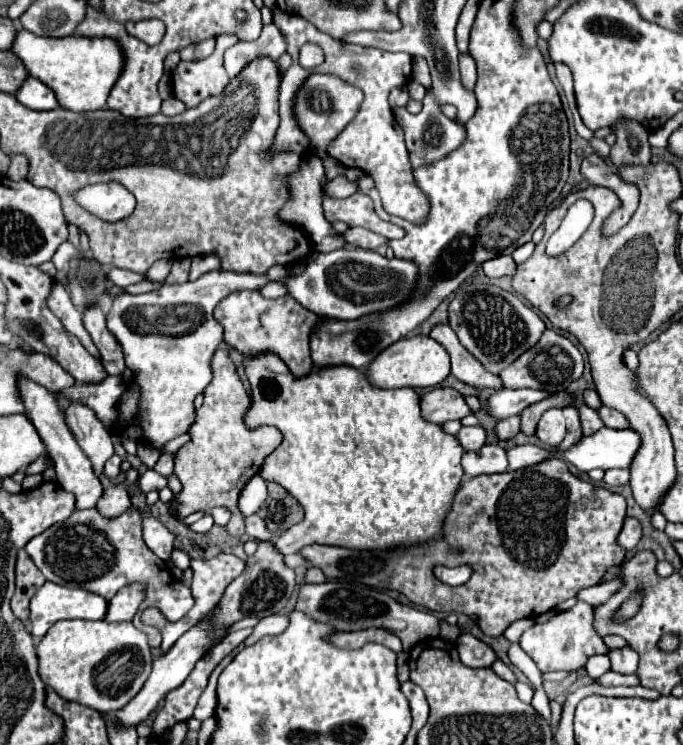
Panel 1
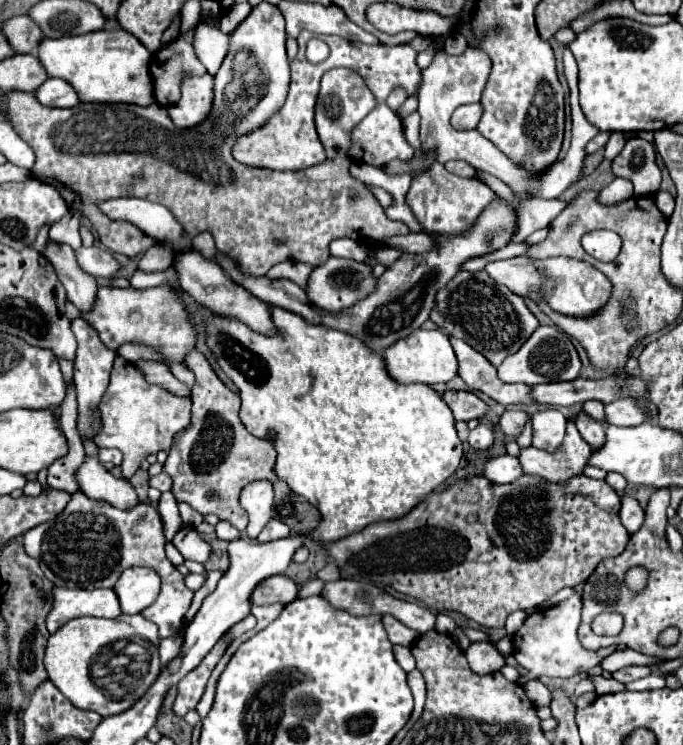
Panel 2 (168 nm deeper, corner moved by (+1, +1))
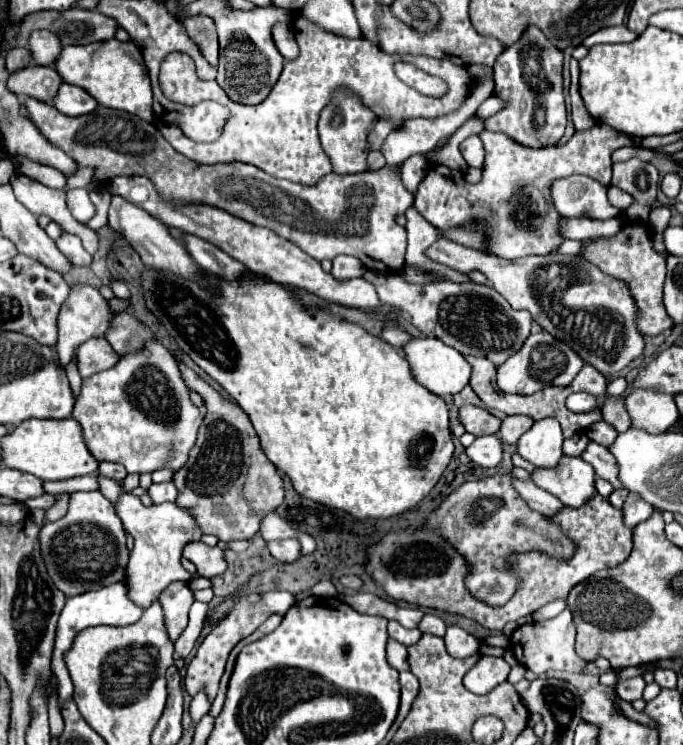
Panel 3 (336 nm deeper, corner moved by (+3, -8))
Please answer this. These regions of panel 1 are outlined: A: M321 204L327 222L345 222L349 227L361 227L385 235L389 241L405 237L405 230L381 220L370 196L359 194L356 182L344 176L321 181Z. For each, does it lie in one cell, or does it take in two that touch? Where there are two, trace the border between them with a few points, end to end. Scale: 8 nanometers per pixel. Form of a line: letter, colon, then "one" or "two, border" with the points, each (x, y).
A: two, border (327, 180), (324, 184), (324, 191), (327, 195), (343, 198), (358, 194)

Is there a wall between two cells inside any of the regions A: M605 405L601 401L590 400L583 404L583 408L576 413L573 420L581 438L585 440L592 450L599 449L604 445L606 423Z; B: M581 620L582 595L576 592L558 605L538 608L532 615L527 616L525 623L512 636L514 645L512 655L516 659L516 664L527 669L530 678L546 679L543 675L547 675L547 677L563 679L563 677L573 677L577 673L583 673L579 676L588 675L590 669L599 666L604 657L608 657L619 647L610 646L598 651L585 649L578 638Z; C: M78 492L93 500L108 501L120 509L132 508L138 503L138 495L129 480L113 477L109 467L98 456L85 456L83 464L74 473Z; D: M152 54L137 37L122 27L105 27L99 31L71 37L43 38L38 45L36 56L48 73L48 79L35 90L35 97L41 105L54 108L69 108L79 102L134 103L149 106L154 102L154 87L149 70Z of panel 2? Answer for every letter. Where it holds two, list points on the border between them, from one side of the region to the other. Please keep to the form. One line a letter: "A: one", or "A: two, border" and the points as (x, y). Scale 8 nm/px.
A: two, border (582, 410), (594, 419), (605, 422)
B: one
C: one
D: two, border (48, 78), (57, 77), (66, 80), (72, 86), (79, 101)

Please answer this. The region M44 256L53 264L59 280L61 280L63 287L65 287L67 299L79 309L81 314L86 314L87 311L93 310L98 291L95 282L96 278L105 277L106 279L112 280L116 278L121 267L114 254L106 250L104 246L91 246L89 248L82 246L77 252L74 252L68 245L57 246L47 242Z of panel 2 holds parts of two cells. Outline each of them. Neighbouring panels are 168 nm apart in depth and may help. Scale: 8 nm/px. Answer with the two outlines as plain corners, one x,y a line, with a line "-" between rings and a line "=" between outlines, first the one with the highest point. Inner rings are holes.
47,242
44,256
53,264
59,280
65,287
67,299
81,314
93,310
98,291
96,278
78,268
75,252
68,245
57,246
=
82,246
75,252
75,258
78,268
93,278
105,277
112,280
116,278
121,267
114,254
106,250
104,246
89,248

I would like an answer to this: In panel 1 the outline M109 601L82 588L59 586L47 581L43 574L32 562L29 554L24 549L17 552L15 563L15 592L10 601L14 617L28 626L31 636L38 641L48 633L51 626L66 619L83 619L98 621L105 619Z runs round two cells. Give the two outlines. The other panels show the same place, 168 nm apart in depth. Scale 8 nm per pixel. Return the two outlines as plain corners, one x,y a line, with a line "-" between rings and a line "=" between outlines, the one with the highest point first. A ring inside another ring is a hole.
24,549
18,550
15,563
15,592
10,607
14,617
26,626
28,626
31,599
46,582
46,578
32,562
29,554
=
47,581
43,586
38,589
34,594
29,604
29,620
28,629
31,632
34,640
38,641
48,633
51,626
59,622
59,620
66,619
83,619
90,621
98,621
105,619
108,610
109,601
82,588
73,588
67,586
59,586
54,582

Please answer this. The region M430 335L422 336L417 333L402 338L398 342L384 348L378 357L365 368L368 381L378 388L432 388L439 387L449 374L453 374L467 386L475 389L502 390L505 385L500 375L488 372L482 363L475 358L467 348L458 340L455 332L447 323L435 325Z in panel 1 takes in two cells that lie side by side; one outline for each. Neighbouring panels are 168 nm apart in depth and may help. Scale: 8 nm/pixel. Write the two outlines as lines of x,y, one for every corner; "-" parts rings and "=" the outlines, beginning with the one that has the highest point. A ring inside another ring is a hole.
447,323
435,325
429,334
436,342
445,346
451,358
451,374
460,382
477,390
486,389
497,392
505,388
500,375
488,372
482,363
458,340
455,332
=
417,333
402,338
398,342
384,348
378,357
365,368
368,381
378,388
432,388
439,387
451,373
451,358
442,343
436,342
431,336

